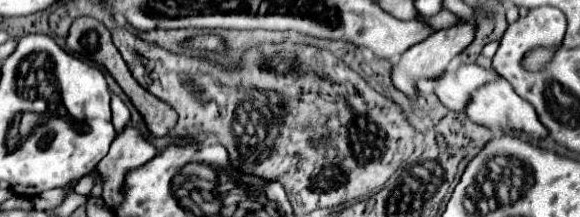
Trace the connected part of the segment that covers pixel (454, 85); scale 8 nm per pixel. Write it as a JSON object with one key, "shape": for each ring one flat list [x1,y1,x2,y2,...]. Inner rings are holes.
{"shape":[[448,71,440,79,436,79,436,95,438,99,452,111,464,113,466,105,470,103,472,93,486,85,498,81,500,75,496,71]]}

